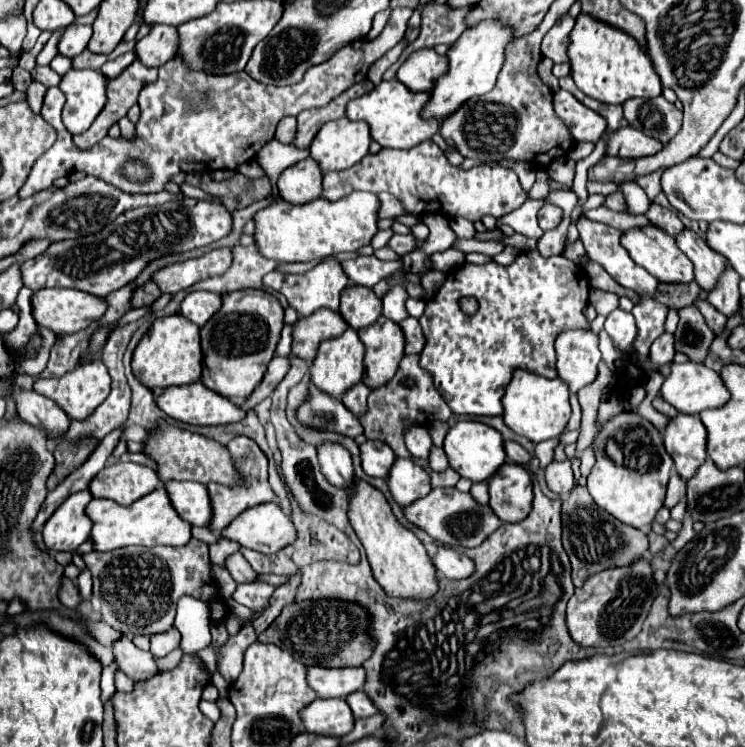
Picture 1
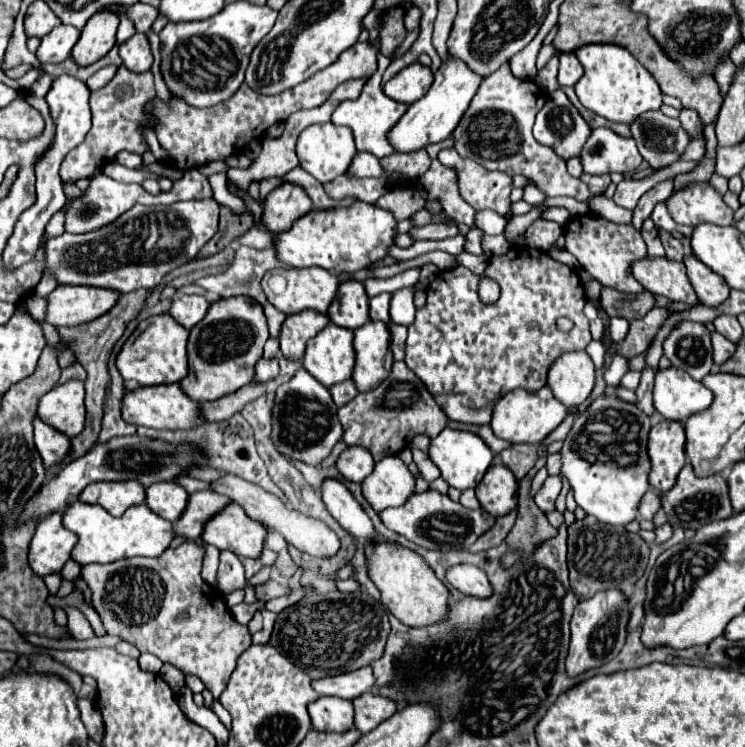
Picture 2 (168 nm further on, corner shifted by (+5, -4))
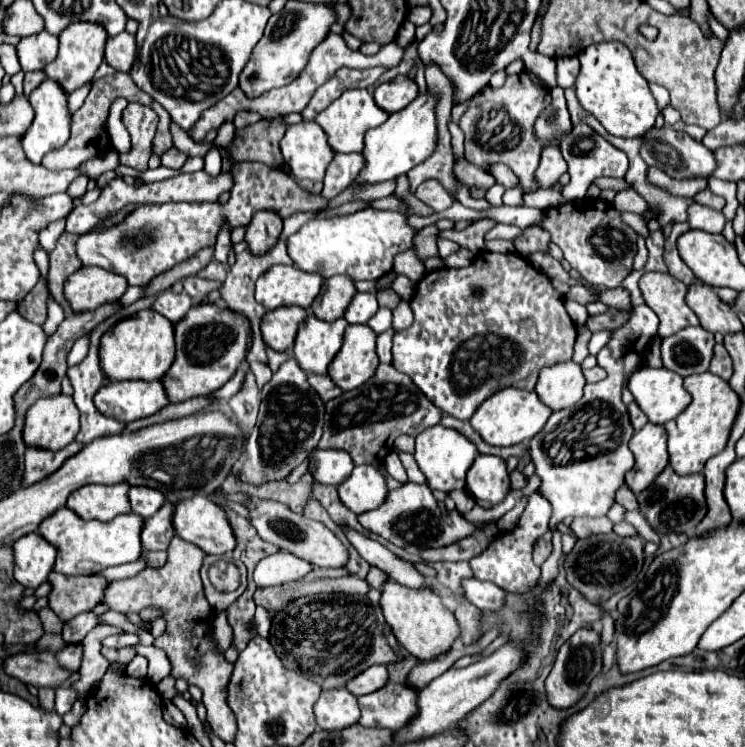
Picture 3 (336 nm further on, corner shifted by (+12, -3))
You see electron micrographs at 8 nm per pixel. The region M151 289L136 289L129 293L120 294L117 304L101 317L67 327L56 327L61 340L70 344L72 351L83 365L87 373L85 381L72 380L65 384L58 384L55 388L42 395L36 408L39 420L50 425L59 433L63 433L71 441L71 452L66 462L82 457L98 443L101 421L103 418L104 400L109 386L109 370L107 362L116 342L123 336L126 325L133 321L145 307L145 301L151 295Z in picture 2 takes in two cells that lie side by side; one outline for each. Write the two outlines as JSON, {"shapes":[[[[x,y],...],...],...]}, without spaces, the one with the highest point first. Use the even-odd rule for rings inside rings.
{"shapes":[[[[141,288],[129,293],[120,294],[115,307],[104,315],[101,315],[101,317],[87,323],[81,323],[80,325],[56,327],[56,331],[59,333],[61,340],[65,340],[65,342],[70,344],[70,351],[77,356],[78,363],[83,365],[87,373],[84,381],[84,405],[86,407],[85,426],[83,432],[79,433],[76,437],[72,437],[70,440],[71,452],[69,452],[69,456],[66,457],[66,462],[73,461],[73,459],[77,459],[77,457],[82,457],[83,454],[87,453],[87,450],[98,443],[103,418],[104,400],[107,396],[110,379],[109,370],[107,368],[109,355],[114,345],[116,345],[116,342],[123,336],[126,325],[130,321],[133,321],[144,309],[145,301],[147,301],[151,293],[151,289]]],[[[84,381],[58,384],[42,395],[36,408],[39,420],[50,425],[69,440],[83,432],[86,421]]]]}

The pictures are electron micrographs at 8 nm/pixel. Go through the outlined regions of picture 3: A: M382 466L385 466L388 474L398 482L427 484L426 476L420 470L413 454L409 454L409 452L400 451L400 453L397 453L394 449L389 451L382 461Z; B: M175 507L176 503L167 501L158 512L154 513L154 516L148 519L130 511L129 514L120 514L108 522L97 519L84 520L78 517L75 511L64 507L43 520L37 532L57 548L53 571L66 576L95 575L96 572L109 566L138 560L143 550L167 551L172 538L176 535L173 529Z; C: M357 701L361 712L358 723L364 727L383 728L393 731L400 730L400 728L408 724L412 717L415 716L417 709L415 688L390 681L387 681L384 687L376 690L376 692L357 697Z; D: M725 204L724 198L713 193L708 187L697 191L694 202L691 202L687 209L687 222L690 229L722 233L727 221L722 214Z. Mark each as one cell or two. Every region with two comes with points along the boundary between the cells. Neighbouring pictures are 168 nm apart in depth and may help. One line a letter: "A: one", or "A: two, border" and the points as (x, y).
A: two, border (399, 453), (398, 457), (405, 470), (407, 480)
B: two, border (145, 519), (140, 529), (140, 542), (143, 549)
C: one
D: two, border (694, 201), (708, 206), (722, 211)

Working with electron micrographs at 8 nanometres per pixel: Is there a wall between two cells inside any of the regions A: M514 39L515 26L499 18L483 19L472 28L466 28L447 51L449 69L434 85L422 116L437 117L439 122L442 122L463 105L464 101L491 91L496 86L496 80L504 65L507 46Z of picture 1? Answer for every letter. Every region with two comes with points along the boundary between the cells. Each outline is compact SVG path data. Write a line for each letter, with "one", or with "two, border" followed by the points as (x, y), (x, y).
A: one

